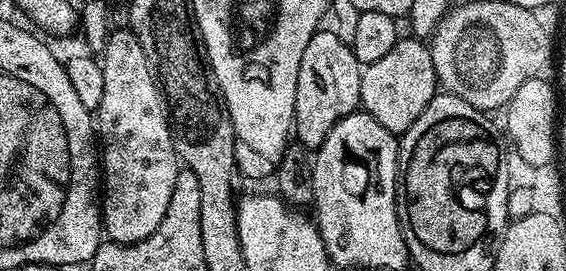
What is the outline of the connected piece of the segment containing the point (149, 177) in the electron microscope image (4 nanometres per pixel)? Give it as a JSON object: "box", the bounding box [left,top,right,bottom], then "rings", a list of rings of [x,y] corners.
{"box":[95,28,179,243],"rings":[[[114,28],[109,33],[105,49],[100,52],[99,62],[103,73],[103,97],[95,110],[95,131],[99,136],[99,159],[103,164],[103,194],[99,199],[103,231],[114,243],[138,243],[159,229],[159,221],[163,221],[167,205],[171,205],[179,170],[173,128],[169,126],[169,116],[157,85],[157,76],[132,28]]]}

